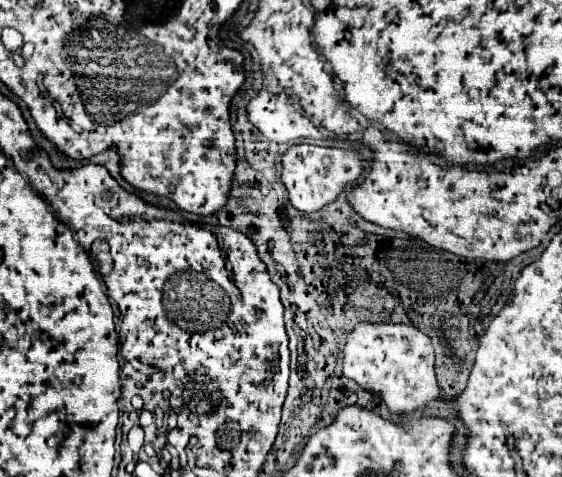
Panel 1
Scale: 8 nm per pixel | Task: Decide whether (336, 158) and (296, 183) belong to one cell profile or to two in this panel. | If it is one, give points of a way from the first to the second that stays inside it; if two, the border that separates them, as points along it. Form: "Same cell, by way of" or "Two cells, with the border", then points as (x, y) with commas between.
Same cell, by way of (327, 152), (318, 156), (301, 179)

